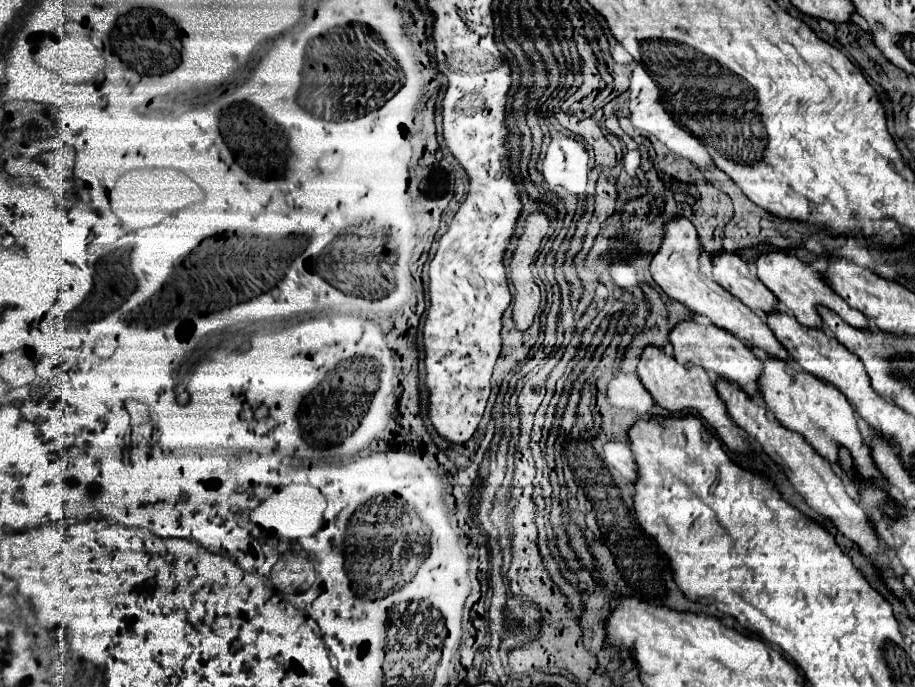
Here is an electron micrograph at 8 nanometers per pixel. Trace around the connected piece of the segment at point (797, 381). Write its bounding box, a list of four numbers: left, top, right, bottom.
[761,354,885,488]

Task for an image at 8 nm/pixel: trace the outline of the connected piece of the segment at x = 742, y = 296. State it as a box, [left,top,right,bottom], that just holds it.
[711,252,779,316]

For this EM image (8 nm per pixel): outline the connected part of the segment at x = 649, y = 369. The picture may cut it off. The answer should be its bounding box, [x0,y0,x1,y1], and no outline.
[637,346,749,454]

